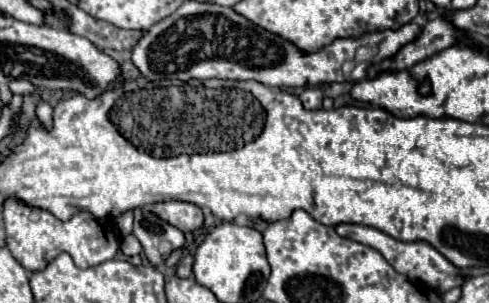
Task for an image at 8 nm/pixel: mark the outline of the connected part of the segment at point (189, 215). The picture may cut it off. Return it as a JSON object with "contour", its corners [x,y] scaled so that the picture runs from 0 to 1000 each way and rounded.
{"contour":[[[337,663],[317,670],[309,696],[370,762],[399,762],[415,743],[415,696],[395,670]]]}

